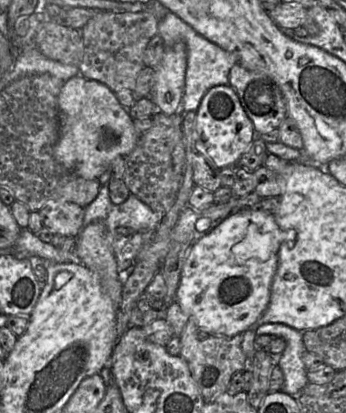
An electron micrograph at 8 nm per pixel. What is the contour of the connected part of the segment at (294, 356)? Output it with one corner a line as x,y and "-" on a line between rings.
267,323
259,326
257,335
273,335
282,338
286,347
279,356
278,365
284,374
284,384
281,392
291,396
299,395
309,383
307,370
303,363
303,354
306,351
302,341
302,332
282,323

